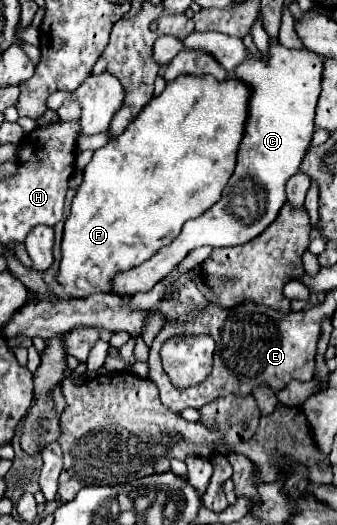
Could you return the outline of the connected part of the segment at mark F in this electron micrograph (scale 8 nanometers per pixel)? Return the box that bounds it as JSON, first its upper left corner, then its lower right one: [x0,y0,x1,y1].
[57,74,253,298]

